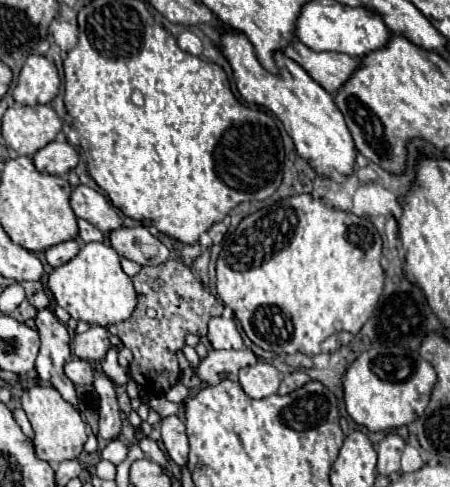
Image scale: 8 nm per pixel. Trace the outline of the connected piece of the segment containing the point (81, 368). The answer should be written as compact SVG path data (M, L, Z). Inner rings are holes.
M72 357L66 367L64 367L66 375L70 377L70 381L74 385L92 385L92 373L94 373L94 367L90 361L84 361L84 359L78 359L78 357Z

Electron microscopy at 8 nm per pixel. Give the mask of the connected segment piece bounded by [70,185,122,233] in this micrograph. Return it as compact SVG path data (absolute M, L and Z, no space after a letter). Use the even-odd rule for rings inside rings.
M78 185L74 189L70 205L78 219L86 219L94 227L98 227L102 233L110 233L112 229L122 227L122 219L112 207L112 203L100 191L94 191L86 185Z

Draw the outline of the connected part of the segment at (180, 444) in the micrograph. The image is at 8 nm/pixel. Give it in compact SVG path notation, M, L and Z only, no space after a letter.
M170 415L162 419L162 443L172 461L184 467L188 459L188 437L184 419L180 415Z

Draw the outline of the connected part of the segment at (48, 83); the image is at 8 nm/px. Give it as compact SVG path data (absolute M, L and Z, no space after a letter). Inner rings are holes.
M30 55L20 71L14 89L14 101L22 105L48 105L60 87L60 77L54 61L44 55Z

